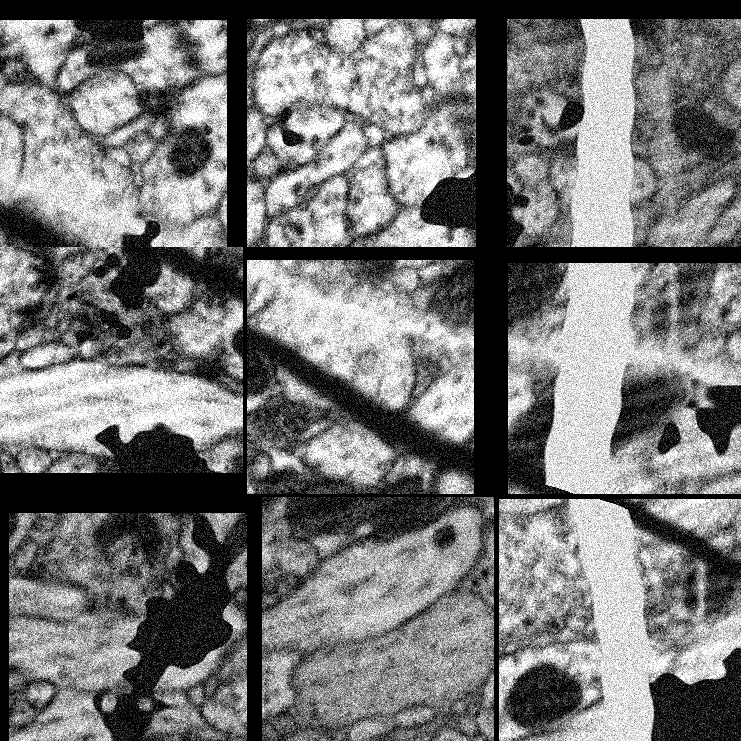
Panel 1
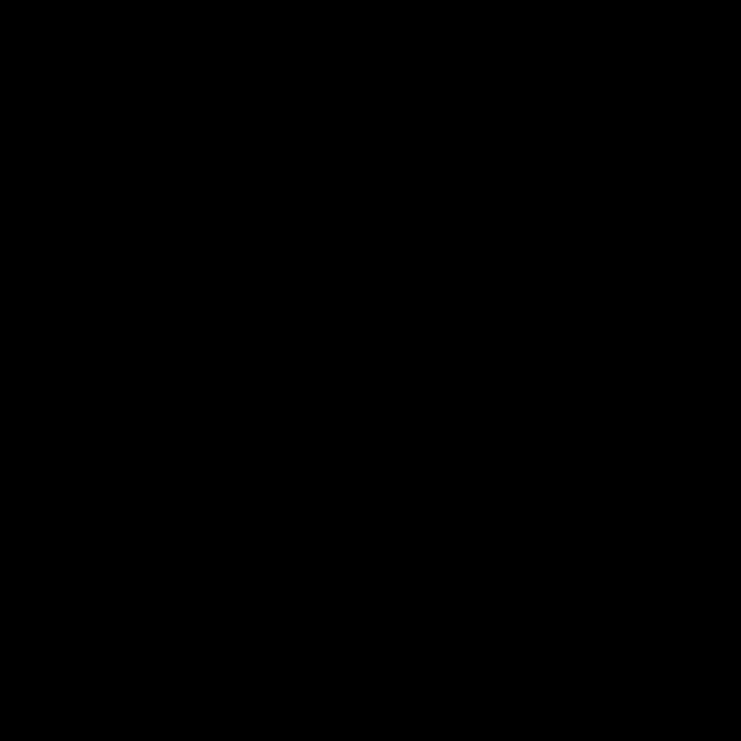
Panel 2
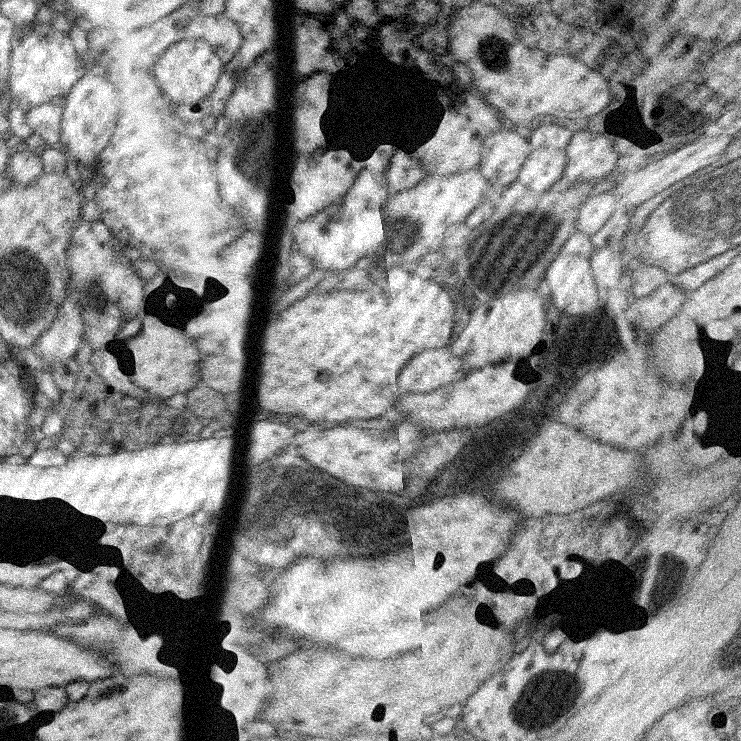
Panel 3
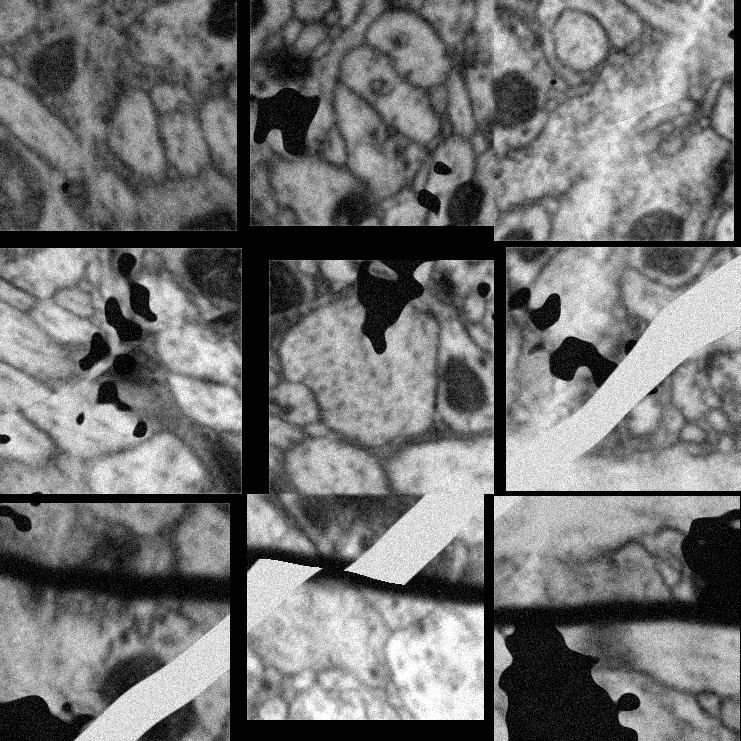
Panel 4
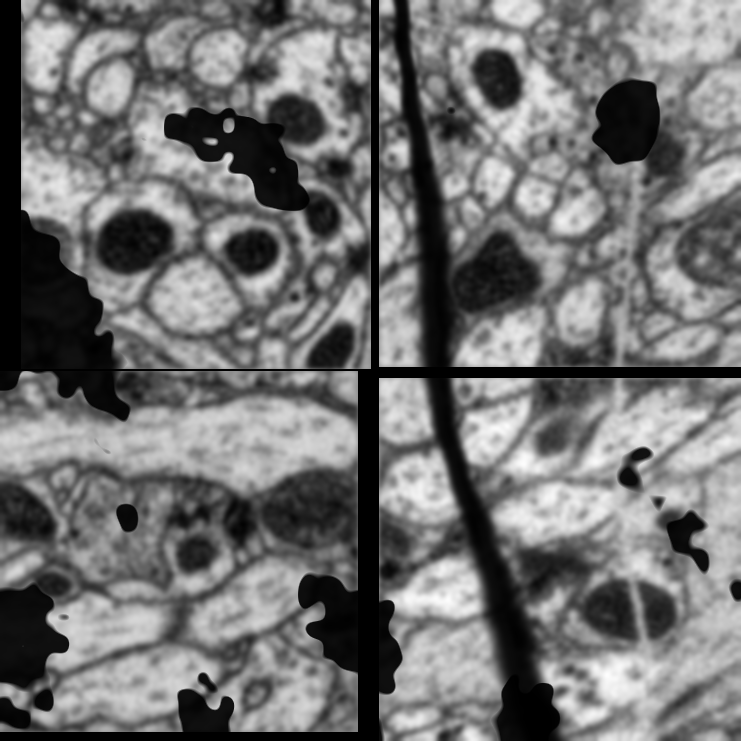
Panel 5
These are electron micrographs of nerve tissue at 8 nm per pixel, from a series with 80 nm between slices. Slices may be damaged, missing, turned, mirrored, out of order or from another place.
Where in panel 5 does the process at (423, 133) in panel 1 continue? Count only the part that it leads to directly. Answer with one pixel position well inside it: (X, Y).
(442, 161)

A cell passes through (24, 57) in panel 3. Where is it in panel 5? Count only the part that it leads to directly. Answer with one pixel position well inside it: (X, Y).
(44, 43)

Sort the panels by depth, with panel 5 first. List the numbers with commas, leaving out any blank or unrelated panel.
5, 4, 3, 1

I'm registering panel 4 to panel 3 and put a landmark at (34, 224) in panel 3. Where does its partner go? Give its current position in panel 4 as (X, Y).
(645, 192)

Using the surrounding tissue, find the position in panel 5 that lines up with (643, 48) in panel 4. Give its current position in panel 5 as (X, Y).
(146, 72)

